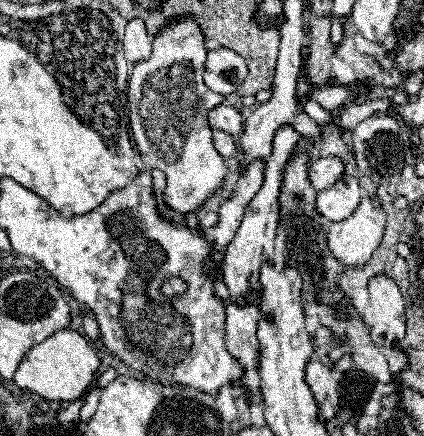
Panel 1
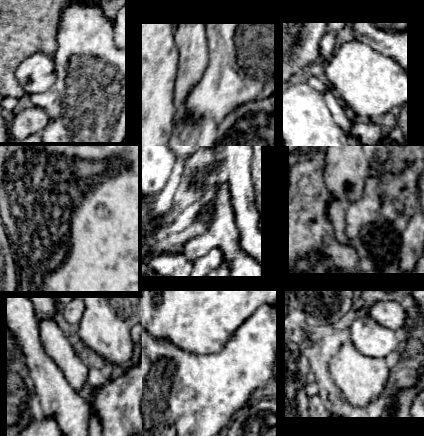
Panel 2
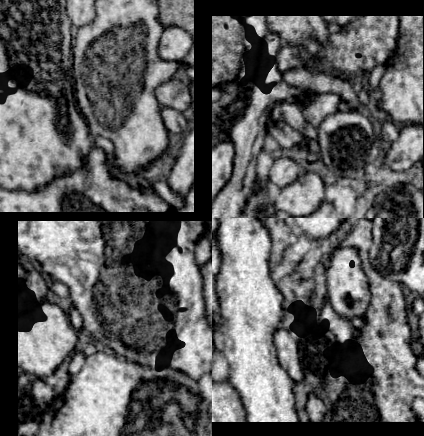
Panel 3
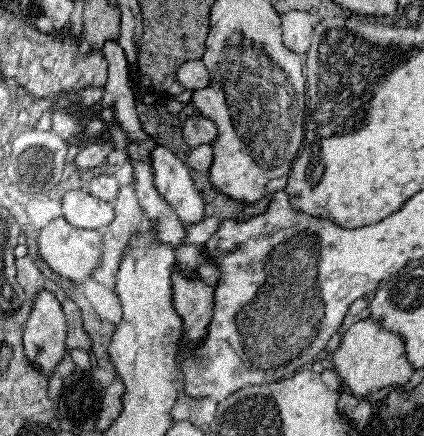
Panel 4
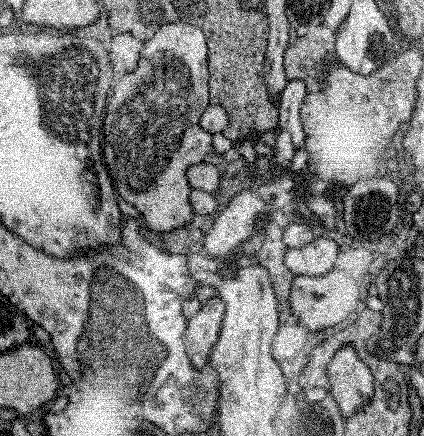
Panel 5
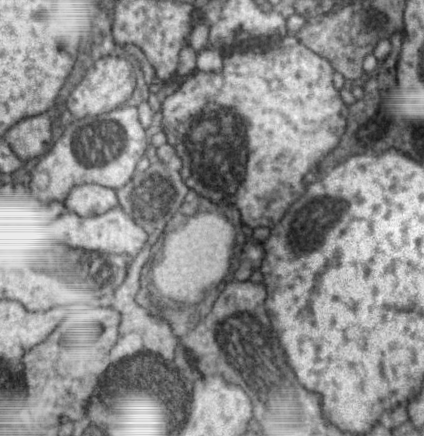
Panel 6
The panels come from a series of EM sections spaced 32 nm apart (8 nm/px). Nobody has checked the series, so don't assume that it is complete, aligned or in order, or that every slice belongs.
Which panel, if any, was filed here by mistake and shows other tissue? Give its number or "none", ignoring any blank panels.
6

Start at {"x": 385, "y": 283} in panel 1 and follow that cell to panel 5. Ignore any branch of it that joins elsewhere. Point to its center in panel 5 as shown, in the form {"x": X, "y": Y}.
{"x": 351, "y": 382}

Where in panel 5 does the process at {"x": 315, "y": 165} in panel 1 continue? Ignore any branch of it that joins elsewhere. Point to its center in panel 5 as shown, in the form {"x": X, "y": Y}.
{"x": 298, "y": 234}

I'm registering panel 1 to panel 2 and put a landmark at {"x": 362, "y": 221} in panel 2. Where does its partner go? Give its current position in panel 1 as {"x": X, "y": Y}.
{"x": 373, "y": 367}

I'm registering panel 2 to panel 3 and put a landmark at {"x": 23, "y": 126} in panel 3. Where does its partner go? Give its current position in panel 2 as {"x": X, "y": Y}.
{"x": 190, "y": 298}

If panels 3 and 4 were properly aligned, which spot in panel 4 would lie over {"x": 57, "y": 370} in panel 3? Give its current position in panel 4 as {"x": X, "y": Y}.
{"x": 347, "y": 392}

